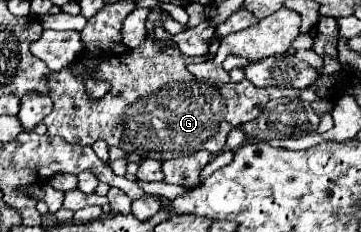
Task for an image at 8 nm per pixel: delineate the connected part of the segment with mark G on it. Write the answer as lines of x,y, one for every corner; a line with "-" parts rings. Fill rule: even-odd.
147,37
145,43
139,45
137,49
129,49
123,55
111,55
103,59
99,67
85,69
79,67
79,61
67,65
63,67
63,71
49,75
49,87
53,91
51,93
53,111
43,119
43,123
47,125
47,133
59,135
69,143
77,145
93,145
97,139
103,139
109,145
121,147
123,151
133,151
139,157
153,157
159,161
191,155
199,149
219,153
225,149
225,141
231,127
237,127
245,121
259,117
259,113
271,99
287,95
287,91
279,91
277,87
259,89
251,81
221,85
219,81
197,79
187,71
187,65
191,61
193,59
183,55
179,49
159,49
159,45
153,43
151,37
-
89,77
109,81
111,91
107,91
103,99
91,99
91,95
87,95
85,89
85,79

